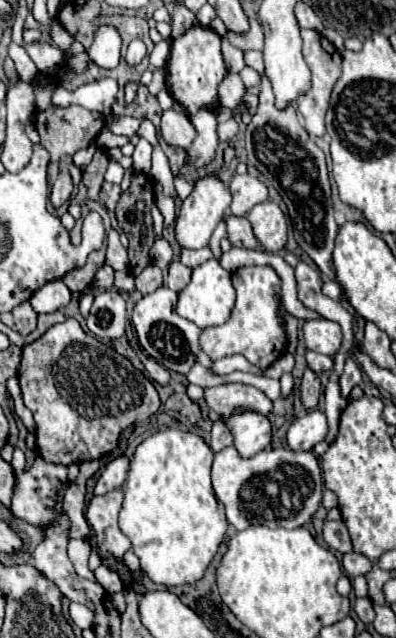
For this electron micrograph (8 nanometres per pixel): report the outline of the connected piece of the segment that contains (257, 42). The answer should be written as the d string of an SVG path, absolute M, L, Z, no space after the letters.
M251 21L251 29L245 37L237 37L235 33L227 33L227 37L235 47L241 47L241 49L261 49L263 47L263 31L261 31L259 21Z

